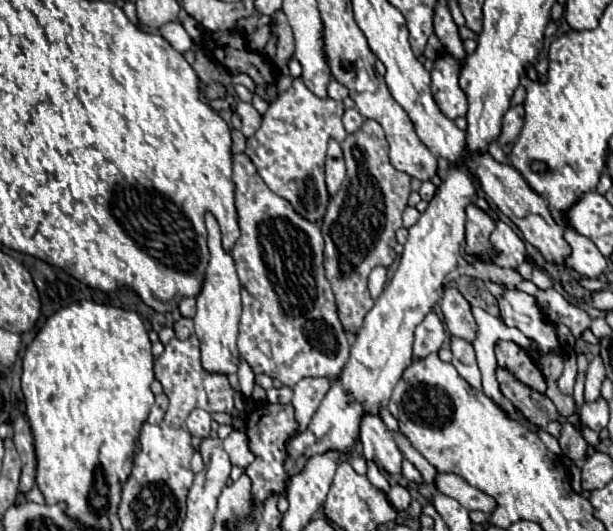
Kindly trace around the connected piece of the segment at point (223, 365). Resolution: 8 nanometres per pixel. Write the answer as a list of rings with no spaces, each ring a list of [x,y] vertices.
[[[205,215],[207,231],[209,231],[209,251],[211,261],[205,273],[205,283],[201,293],[197,295],[197,315],[195,333],[201,343],[201,363],[209,373],[223,373],[231,375],[237,373],[237,365],[241,361],[237,349],[237,333],[239,333],[239,317],[242,313],[241,295],[239,295],[239,277],[235,271],[233,257],[221,247],[221,231],[213,215]]]

